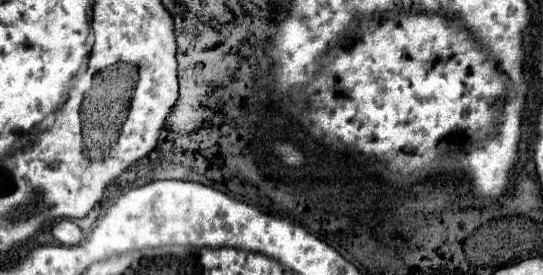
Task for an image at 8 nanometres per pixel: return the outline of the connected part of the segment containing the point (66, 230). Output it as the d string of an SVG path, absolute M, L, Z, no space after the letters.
M69 219L57 221L57 223L53 225L51 233L53 233L53 237L55 237L59 243L63 243L63 245L77 245L77 243L81 243L81 239L83 239L83 231L81 231L73 221L69 221Z

